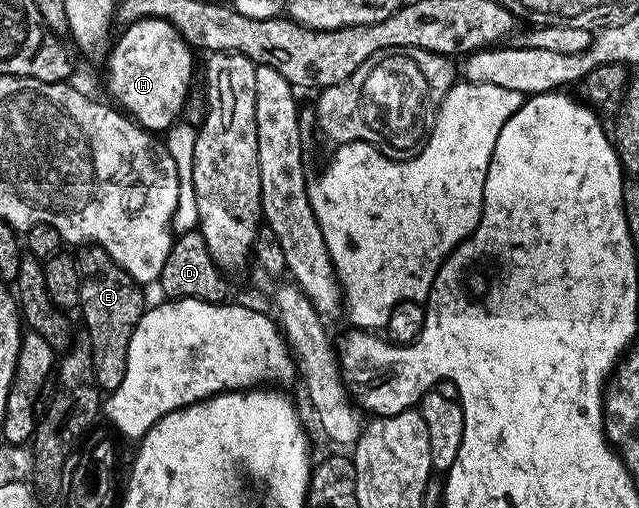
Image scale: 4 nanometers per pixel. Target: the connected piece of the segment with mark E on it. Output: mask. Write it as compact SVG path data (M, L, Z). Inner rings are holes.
M85 245L78 254L80 267L80 304L78 314L84 317L84 326L88 329L86 345L92 353L92 367L94 376L91 381L101 386L105 392L118 390L122 384L122 376L126 376L128 367L128 349L130 348L130 336L136 333L138 320L144 317L146 303L141 287L120 265L111 258L101 246Z

